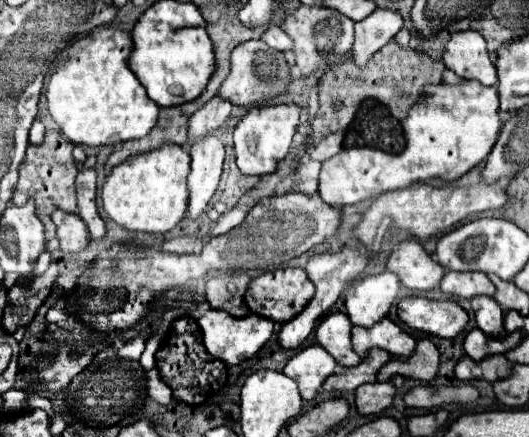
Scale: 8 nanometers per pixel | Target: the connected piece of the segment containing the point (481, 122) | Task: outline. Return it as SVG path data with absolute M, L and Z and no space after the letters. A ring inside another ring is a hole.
M463 80L459 86L431 86L425 96L427 98L411 108L403 122L405 150L401 154L391 156L383 150L363 146L341 150L337 156L323 162L319 174L319 196L323 202L339 208L375 198L389 190L407 188L413 182L427 182L433 178L455 182L487 158L501 130L497 90L475 80Z

